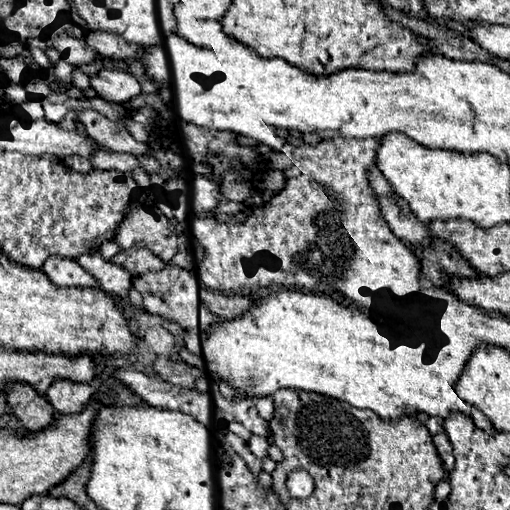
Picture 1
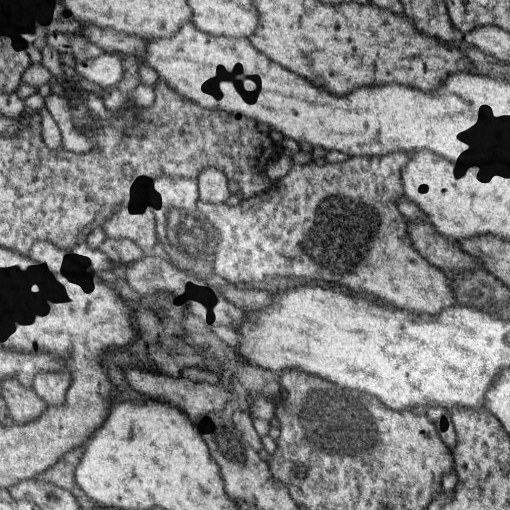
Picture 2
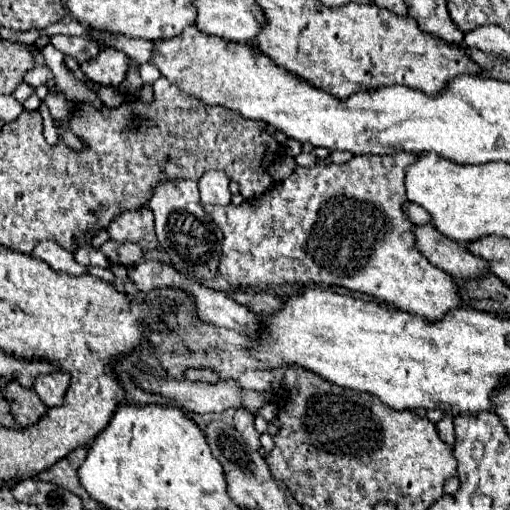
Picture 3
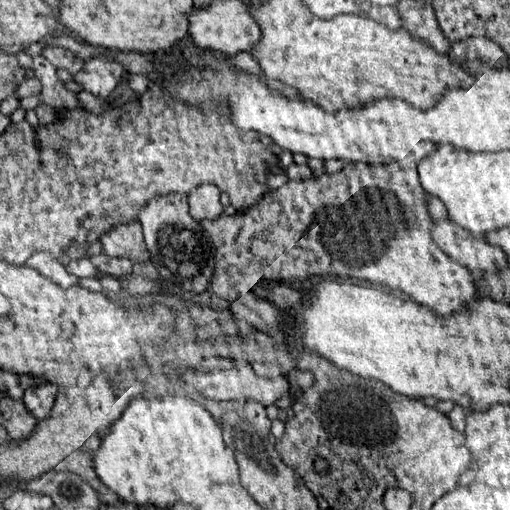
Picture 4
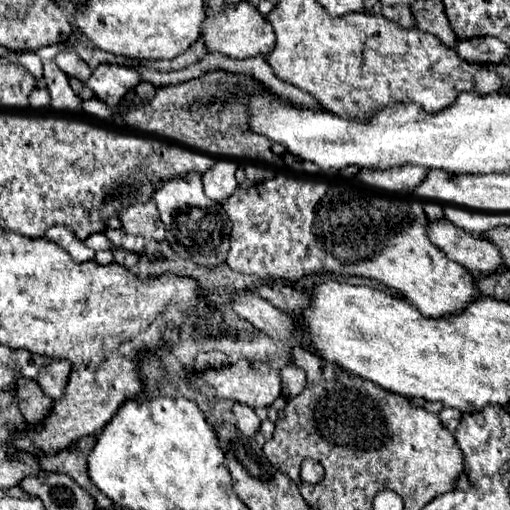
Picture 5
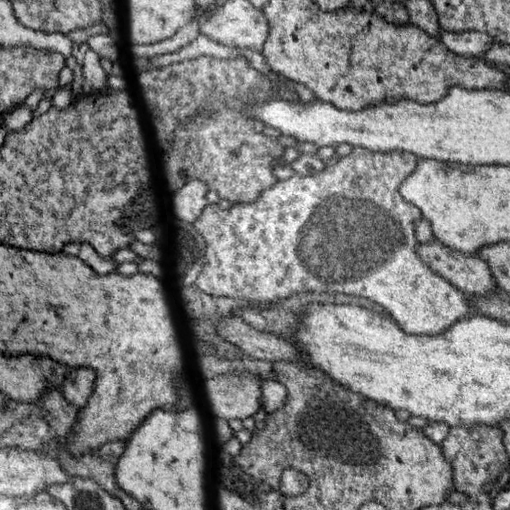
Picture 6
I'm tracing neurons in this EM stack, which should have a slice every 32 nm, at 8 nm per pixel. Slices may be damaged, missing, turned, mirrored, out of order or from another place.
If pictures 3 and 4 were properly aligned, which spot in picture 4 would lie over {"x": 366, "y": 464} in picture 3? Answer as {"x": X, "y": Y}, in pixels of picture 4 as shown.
{"x": 377, "y": 453}

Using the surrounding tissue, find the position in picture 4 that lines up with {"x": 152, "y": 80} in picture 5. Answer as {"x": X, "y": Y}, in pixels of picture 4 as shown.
{"x": 144, "y": 72}

